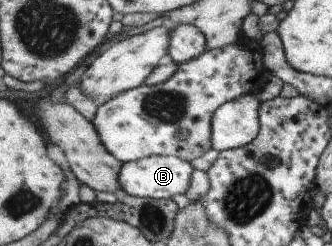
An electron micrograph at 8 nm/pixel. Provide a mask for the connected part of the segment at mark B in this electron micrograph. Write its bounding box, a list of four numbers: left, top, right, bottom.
[120,156,193,199]

